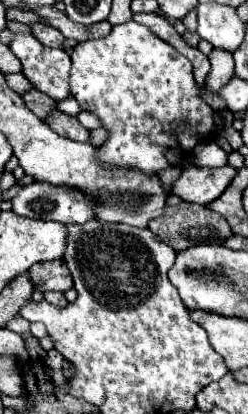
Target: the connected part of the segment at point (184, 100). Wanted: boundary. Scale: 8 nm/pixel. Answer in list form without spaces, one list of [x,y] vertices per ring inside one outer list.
[[[128,20],[112,26],[112,32],[98,40],[84,40],[72,52],[70,94],[78,100],[82,110],[94,112],[106,128],[106,142],[96,148],[96,160],[104,166],[134,168],[144,174],[158,174],[168,168],[168,150],[190,154],[198,142],[216,138],[214,110],[200,98],[200,88],[192,76],[192,64],[178,54],[170,44],[154,36],[146,26]]]

